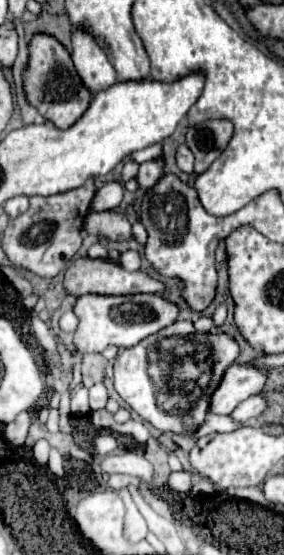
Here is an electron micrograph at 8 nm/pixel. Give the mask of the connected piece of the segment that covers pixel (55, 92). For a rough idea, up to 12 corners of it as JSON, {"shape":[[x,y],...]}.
{"shape":[[36,34],[28,102],[70,128],[94,96],[56,38]]}

